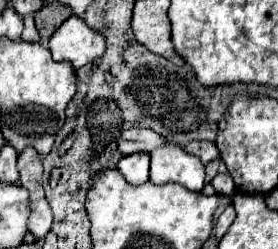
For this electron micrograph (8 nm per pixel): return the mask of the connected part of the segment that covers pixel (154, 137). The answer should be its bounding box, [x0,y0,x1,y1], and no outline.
[118,129,166,155]

